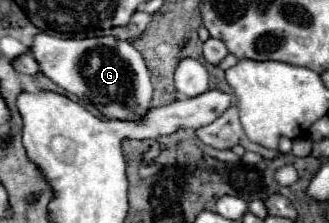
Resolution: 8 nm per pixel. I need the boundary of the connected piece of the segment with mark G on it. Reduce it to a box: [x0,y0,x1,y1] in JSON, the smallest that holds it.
[29,34,153,120]

